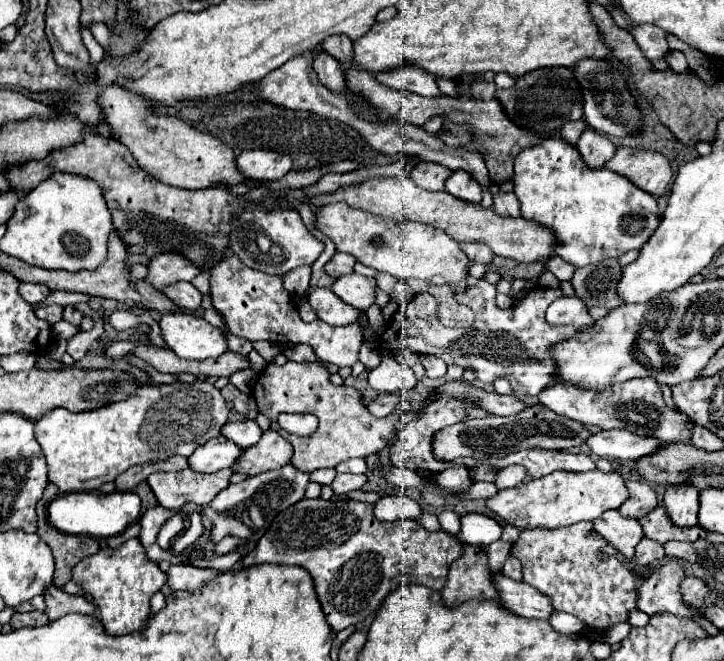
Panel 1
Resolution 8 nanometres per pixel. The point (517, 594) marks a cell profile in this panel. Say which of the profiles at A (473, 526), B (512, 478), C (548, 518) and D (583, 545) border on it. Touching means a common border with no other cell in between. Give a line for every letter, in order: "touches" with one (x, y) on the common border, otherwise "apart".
A: apart
B: apart
C: apart
D: touches (541, 592)

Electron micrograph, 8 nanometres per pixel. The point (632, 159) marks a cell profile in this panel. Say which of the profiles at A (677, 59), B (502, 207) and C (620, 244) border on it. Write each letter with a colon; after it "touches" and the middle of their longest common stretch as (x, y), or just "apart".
A: apart
B: apart
C: touches (631, 181)

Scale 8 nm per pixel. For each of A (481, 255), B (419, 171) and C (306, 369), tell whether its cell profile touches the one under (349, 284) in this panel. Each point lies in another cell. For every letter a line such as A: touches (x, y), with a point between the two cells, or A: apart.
A: apart
B: apart
C: apart

